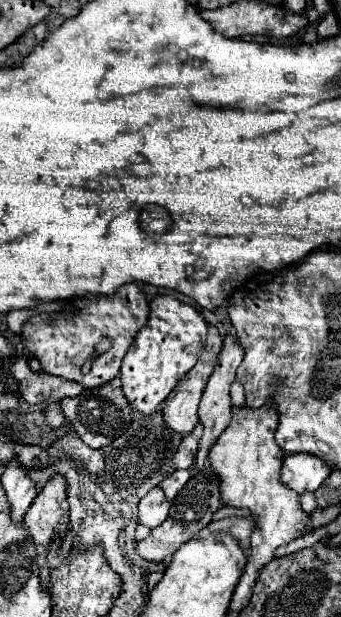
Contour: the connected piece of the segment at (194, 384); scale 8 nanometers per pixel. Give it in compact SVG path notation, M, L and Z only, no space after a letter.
M216 326L208 328L208 340L198 364L178 382L164 402L164 422L180 436L186 436L198 424L198 402L210 374L216 368L222 350L222 336Z

